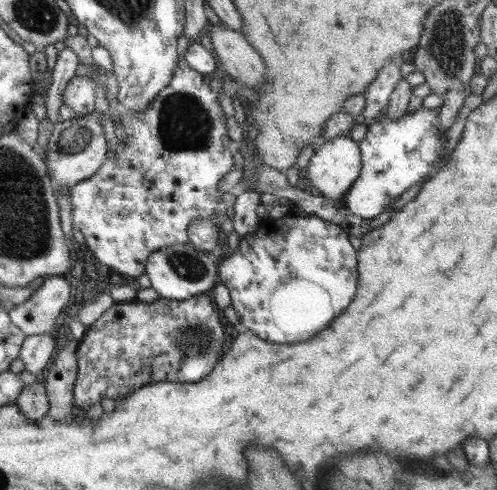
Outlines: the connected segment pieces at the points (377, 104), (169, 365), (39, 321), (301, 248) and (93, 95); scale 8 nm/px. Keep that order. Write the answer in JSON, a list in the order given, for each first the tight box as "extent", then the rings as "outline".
[{"extent":[362,56,408,126],"outline":[[[402,56],[392,60],[390,64],[387,64],[382,69],[382,72],[379,72],[379,75],[370,84],[368,90],[364,92],[366,106],[362,113],[366,120],[364,124],[367,126],[369,122],[383,115],[390,101],[390,96],[394,93],[394,89],[396,89],[396,85],[400,83],[400,80],[404,79],[400,71],[400,65],[408,58],[408,56]]]},{"extent":[76,294,226,412],"outline":[[[198,294],[187,300],[172,300],[159,297],[152,304],[139,300],[117,303],[112,309],[87,329],[79,348],[79,379],[76,389],[76,402],[80,410],[87,412],[92,404],[100,404],[110,398],[123,402],[134,391],[148,384],[168,382],[198,383],[215,370],[218,358],[224,354],[226,334],[220,324],[220,316],[212,306],[207,294]]]},{"extent":[11,275,75,336],"outline":[[[63,275],[48,277],[44,285],[36,290],[25,303],[11,308],[11,317],[20,328],[24,329],[24,332],[27,332],[28,336],[54,334],[56,326],[64,320],[64,310],[68,309],[68,305],[75,298],[68,281],[69,278]]]},{"extent":[218,213,359,344],"outline":[[[289,213],[278,219],[273,219],[272,217],[261,219],[258,230],[254,234],[241,238],[234,254],[220,260],[218,276],[218,282],[224,284],[230,290],[232,308],[236,310],[236,314],[240,318],[239,330],[251,330],[256,336],[260,336],[272,343],[294,344],[294,342],[304,342],[304,340],[312,338],[314,334],[318,334],[320,330],[328,328],[332,324],[332,320],[336,316],[340,316],[350,306],[350,302],[356,296],[356,286],[359,286],[359,256],[356,256],[356,250],[350,244],[348,233],[337,224],[314,215],[301,217],[300,215]]]},{"extent":[65,76,98,117],"outline":[[[76,76],[68,86],[65,96],[65,104],[75,109],[78,117],[96,113],[96,100],[98,100],[98,88],[95,80],[86,76]]]}]

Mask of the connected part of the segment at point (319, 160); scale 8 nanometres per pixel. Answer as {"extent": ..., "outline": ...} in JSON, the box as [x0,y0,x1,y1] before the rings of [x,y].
{"extent":[306,134,362,201],"outline":[[[348,134],[319,141],[314,148],[314,155],[310,158],[306,175],[311,181],[310,187],[318,188],[324,198],[342,201],[355,180],[362,174],[362,167],[362,149],[359,142],[354,141]]]}

